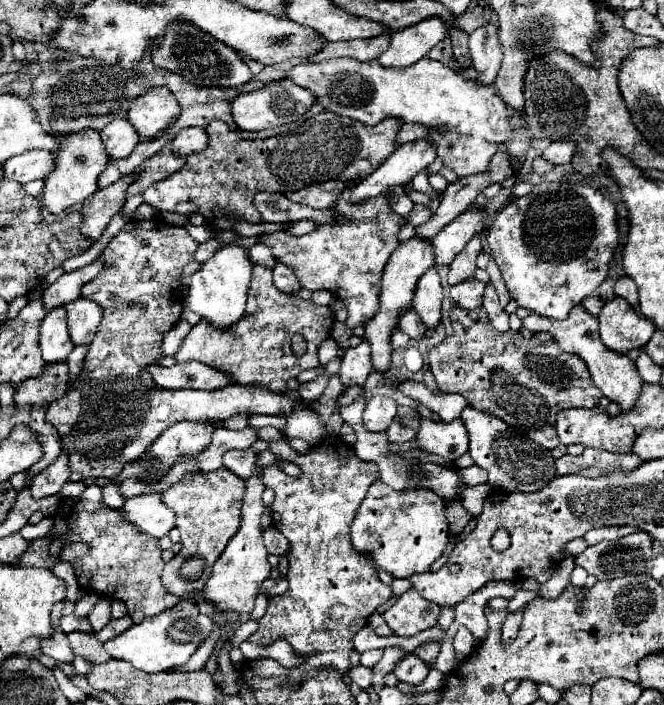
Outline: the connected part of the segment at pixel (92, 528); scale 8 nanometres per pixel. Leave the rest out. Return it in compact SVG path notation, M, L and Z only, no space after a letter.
M88 486L78 498L60 500L54 516L54 538L62 544L88 542L92 546L90 554L74 564L76 578L86 590L96 590L108 598L122 600L128 608L128 616L138 624L148 616L156 616L180 600L166 592L160 582L164 560L156 538L138 532L134 526L122 520L118 510L102 506L102 492L98 486Z

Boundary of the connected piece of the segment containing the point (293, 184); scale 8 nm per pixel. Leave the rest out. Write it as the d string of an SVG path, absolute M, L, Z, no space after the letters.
M320 112L294 132L266 140L242 140L224 122L212 120L206 126L210 136L208 146L200 154L188 156L180 172L176 170L166 180L150 186L144 192L144 202L158 210L184 216L200 212L214 232L232 230L230 226L236 222L256 222L256 208L252 204L256 192L284 194L314 182L348 182L372 174L396 150L396 132L400 132L400 126L402 122L398 118L386 118L376 126L366 126L332 112Z

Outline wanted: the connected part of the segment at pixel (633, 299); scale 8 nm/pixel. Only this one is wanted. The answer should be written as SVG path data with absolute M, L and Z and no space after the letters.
M628 276L618 278L614 292L616 292L616 296L626 298L632 306L638 306L638 290L636 290L636 284L632 282L632 278L628 278Z

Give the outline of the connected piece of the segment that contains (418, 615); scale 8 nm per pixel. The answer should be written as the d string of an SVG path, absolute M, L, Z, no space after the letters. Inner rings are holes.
M414 588L402 594L386 612L384 620L396 636L414 636L436 624L442 606L428 602Z

